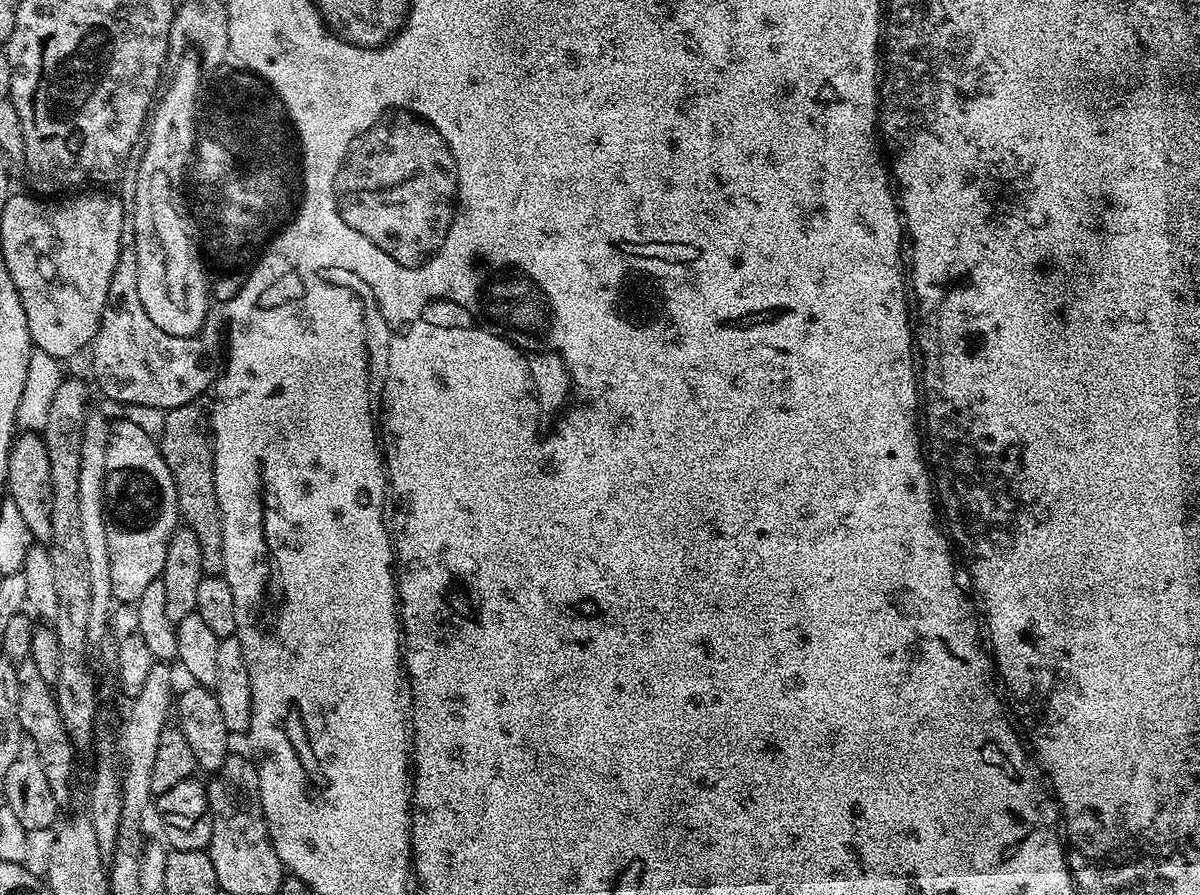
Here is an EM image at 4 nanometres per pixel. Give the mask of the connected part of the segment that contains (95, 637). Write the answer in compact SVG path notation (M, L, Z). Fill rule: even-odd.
M96 410L89 411L84 418L80 434L82 466L78 466L78 523L86 549L86 562L90 573L90 623L89 645L96 646L106 640L106 633L114 607L112 579L110 578L110 546L106 546L104 525L104 466L106 446L110 435L110 420Z

